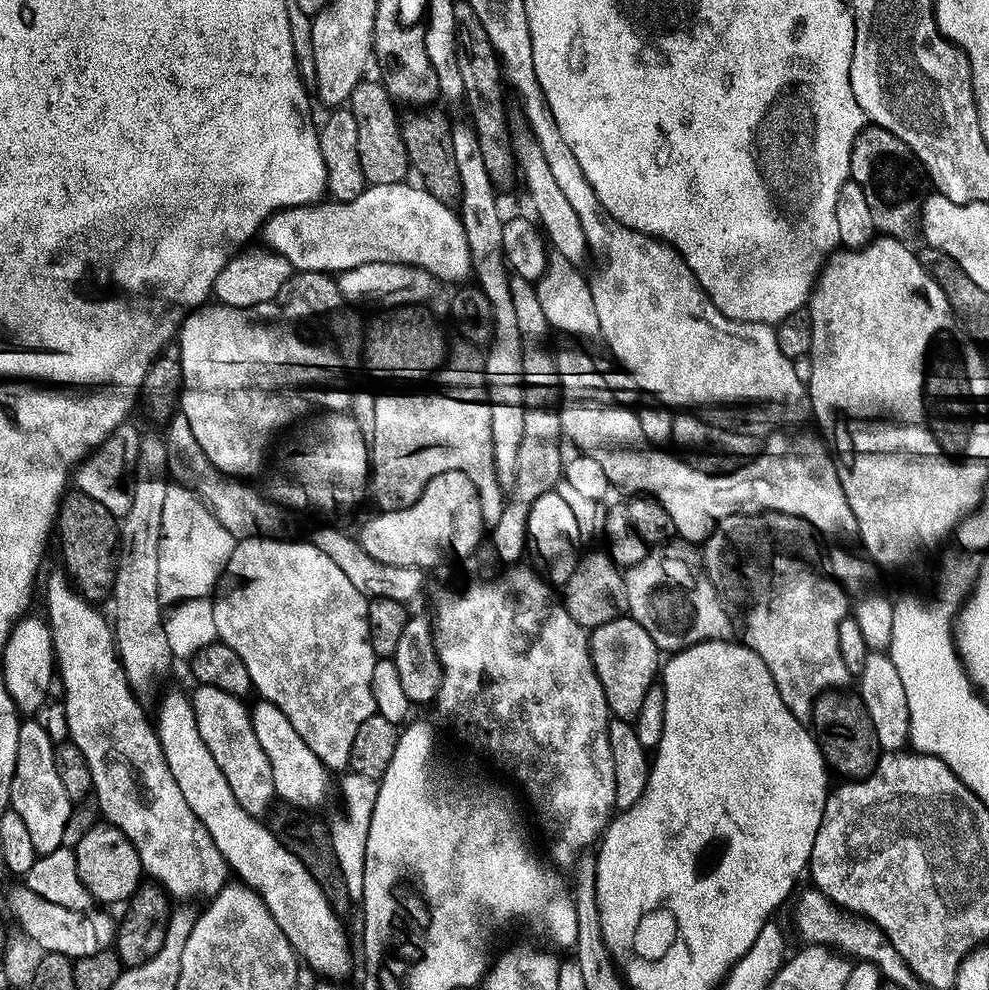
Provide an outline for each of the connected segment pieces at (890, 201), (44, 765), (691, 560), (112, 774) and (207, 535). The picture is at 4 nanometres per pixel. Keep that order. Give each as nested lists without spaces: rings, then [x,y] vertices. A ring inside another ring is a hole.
[[[869,123],[854,138],[850,154],[850,179],[862,186],[877,233],[908,238],[921,223],[921,197],[925,195],[926,176],[916,155],[890,130]]]
[[[36,718],[25,719],[20,726],[10,808],[18,814],[18,818],[22,818],[22,822],[26,822],[26,830],[30,830],[30,842],[34,842],[34,850],[39,855],[50,854],[65,843],[74,809],[74,800],[71,798],[73,799],[57,769],[56,748],[48,737],[47,730]]]
[[[669,542],[653,547],[642,562],[624,572],[624,589],[627,615],[637,620],[646,634],[654,638],[656,647],[665,653],[675,654],[691,644],[707,640],[733,639],[729,609],[705,572],[699,547],[687,542]]]
[[[60,570],[49,574],[48,593],[44,600],[48,603],[46,623],[52,630],[56,674],[59,684],[61,682],[65,690],[64,716],[69,739],[78,746],[82,758],[88,764],[92,774],[92,792],[97,798],[101,817],[126,834],[138,850],[141,871],[162,886],[169,897],[184,898],[180,900],[190,900],[192,896],[202,896],[204,900],[214,899],[229,881],[228,863],[214,844],[206,826],[186,803],[186,798],[172,775],[160,739],[154,731],[153,721],[148,721],[143,706],[136,701],[137,693],[129,684],[120,664],[115,633],[109,619],[105,619],[91,601],[80,595],[72,581]],[[129,773],[134,774],[143,791],[139,796],[122,794],[122,784],[118,780],[128,779]]]
[[[172,482],[167,485],[166,498],[163,499],[161,542],[158,546],[158,582],[162,585],[162,592],[165,597],[172,600],[192,600],[184,604],[172,617],[167,617],[166,624],[169,629],[179,628],[184,632],[196,630],[200,634],[209,634],[213,631],[211,603],[206,599],[200,600],[203,596],[211,597],[217,587],[220,575],[230,560],[231,552],[236,546],[237,540],[214,518],[214,514],[204,505],[199,496],[195,496],[186,486]]]

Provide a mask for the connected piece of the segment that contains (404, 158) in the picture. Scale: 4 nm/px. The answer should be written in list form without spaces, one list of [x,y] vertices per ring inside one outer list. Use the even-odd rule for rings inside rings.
[[[365,78],[360,81],[360,85],[352,91],[352,98],[350,101],[350,107],[354,114],[354,122],[358,122],[358,158],[362,162],[362,174],[364,175],[365,181],[369,185],[373,184],[403,184],[409,179],[410,176],[410,165],[408,163],[408,151],[404,145],[404,140],[400,137],[400,124],[398,123],[398,116],[396,120],[396,108],[397,105],[394,103],[392,96],[388,93],[387,88],[384,87],[383,83],[379,79],[371,80],[371,78]]]

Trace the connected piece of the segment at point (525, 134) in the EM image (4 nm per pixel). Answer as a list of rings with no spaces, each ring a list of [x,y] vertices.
[[[520,126],[516,132],[516,140],[514,132],[514,152],[518,157],[522,182],[528,186],[528,194],[532,198],[532,208],[537,216],[535,219],[551,251],[555,255],[568,259],[575,266],[583,265],[584,256],[586,260],[589,251],[586,234],[582,234],[582,222],[578,222],[578,213],[574,210],[574,206],[570,206],[570,201],[562,194],[556,179],[550,175],[550,166],[546,166],[546,154],[542,154],[542,146],[538,146],[538,142],[532,137],[527,127]]]

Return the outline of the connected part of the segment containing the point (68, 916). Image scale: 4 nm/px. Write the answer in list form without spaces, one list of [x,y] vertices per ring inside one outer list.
[[[27,886],[9,890],[8,908],[16,919],[13,920],[15,927],[20,928],[30,938],[34,938],[34,941],[44,948],[45,953],[57,952],[75,962],[101,951],[98,928],[89,913],[66,910],[66,906],[54,906],[54,902],[46,902],[46,898],[34,894],[34,890]]]

